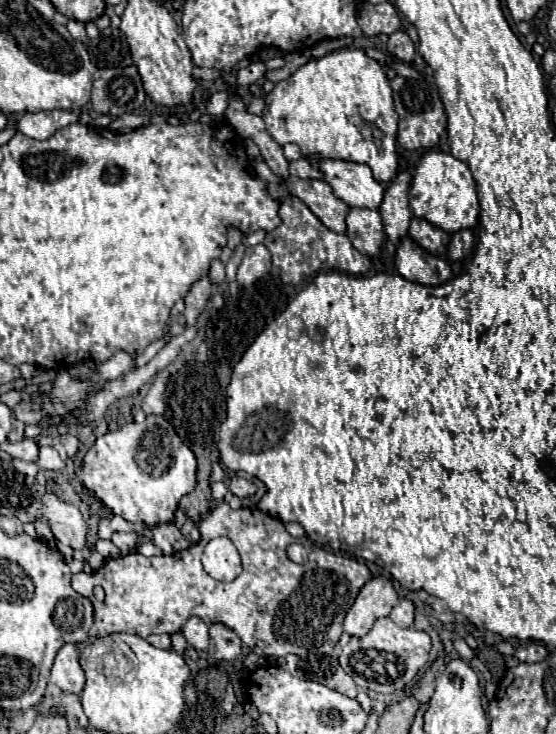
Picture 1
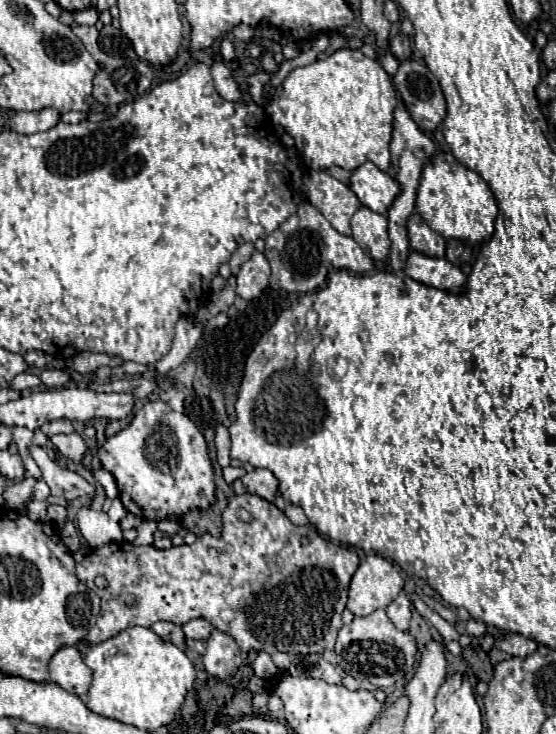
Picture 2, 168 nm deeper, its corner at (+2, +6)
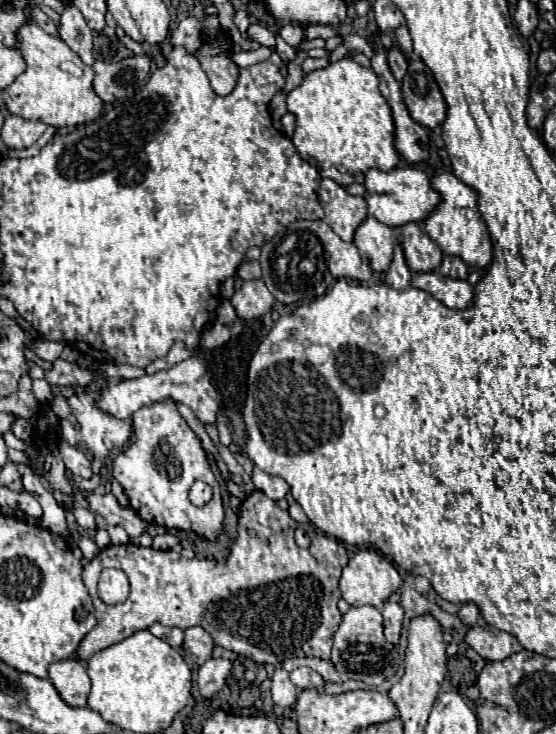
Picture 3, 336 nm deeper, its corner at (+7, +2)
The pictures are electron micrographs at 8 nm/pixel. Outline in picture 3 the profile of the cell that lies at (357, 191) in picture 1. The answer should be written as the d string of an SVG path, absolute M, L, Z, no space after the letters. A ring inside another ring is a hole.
M402 167L392 171L370 169L364 173L364 187L366 187L364 199L368 203L368 213L388 227L426 219L426 215L440 201L440 195L430 187L428 175L416 167Z

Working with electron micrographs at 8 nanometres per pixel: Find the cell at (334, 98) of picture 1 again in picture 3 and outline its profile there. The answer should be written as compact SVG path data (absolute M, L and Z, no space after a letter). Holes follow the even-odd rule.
M344 57L336 63L330 63L324 69L316 69L304 75L304 81L292 89L286 97L288 113L296 117L296 127L292 135L292 143L302 159L306 159L322 177L334 179L338 185L348 185L354 181L362 181L368 169L390 171L396 167L400 155L394 149L394 123L392 113L386 99L380 95L376 73L368 67L358 65L350 57Z

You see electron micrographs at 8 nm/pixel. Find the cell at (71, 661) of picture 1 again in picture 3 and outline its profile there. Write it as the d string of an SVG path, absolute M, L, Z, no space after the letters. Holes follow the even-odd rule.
M76 657L54 661L48 669L48 677L68 705L72 707L86 705L86 697L90 691L90 677Z

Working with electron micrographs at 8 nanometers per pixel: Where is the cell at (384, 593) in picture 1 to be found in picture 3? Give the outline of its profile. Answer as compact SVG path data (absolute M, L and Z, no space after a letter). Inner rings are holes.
M360 549L342 569L340 591L342 591L342 599L352 607L364 607L364 605L380 607L400 587L400 583L402 577L398 575L396 567L390 561L386 561L374 549Z

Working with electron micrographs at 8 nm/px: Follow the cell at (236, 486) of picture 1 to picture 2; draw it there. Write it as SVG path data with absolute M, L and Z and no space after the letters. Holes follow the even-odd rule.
M255 469L253 473L247 473L241 481L245 483L249 493L257 493L257 495L265 497L267 501L275 499L279 481L277 481L277 477L269 469Z

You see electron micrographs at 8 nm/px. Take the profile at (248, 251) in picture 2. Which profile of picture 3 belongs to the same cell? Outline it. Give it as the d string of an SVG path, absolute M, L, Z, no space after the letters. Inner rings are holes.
M242 261L236 275L240 279L258 279L260 277L260 263L258 261Z

